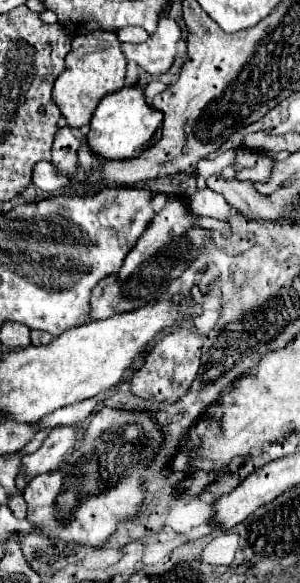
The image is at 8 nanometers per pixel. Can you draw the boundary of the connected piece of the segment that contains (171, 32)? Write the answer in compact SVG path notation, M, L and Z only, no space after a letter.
M161 17L157 31L149 35L145 43L123 43L123 53L145 71L159 75L171 67L179 39L181 27L177 25L177 21L171 17Z

